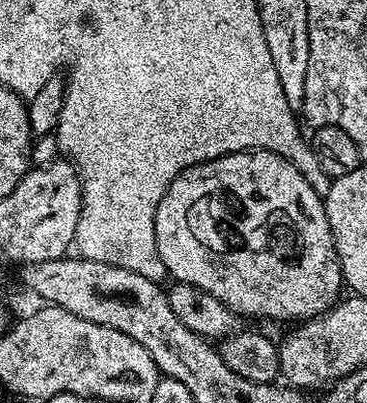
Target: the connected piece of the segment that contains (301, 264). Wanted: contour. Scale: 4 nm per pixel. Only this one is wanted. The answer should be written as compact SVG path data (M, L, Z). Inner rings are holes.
M247 149L245 153L228 153L225 157L219 157L213 161L207 161L201 165L195 165L189 169L184 169L178 176L170 183L170 187L162 195L162 203L158 203L158 211L156 212L156 218L154 219L154 235L156 236L157 253L162 259L162 263L168 268L169 274L175 278L179 284L193 285L198 287L202 291L206 291L210 295L214 295L214 299L218 299L224 304L227 309L231 309L233 313L244 317L269 317L272 321L292 321L288 323L299 323L301 321L309 321L311 317L321 317L327 309L331 309L337 301L341 300L342 292L345 288L344 277L340 274L340 260L336 254L336 248L334 247L334 239L332 238L332 232L330 231L330 223L326 219L326 211L324 210L324 199L318 195L318 191L314 191L314 187L310 187L310 183L306 183L306 179L302 175L302 171L298 171L298 167L294 167L294 163L290 163L282 155L277 153L271 153L265 149Z

